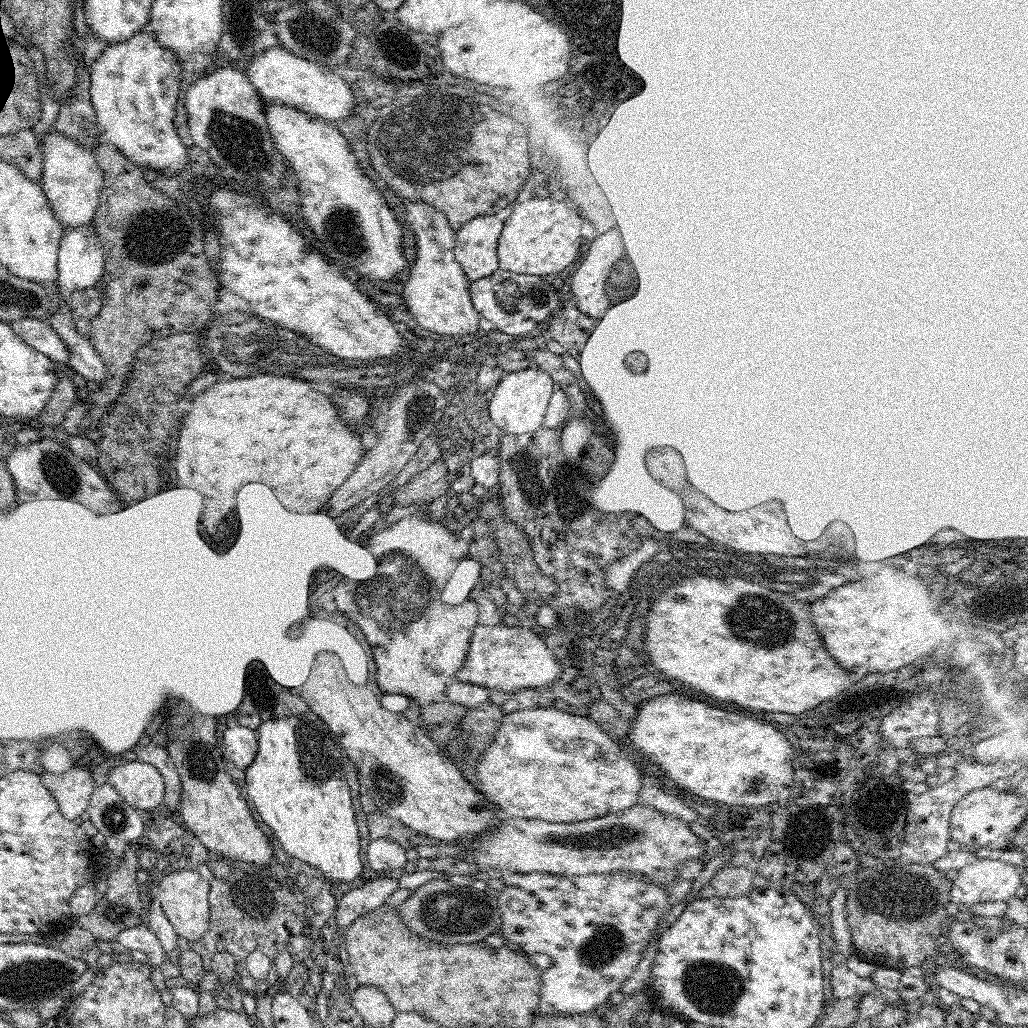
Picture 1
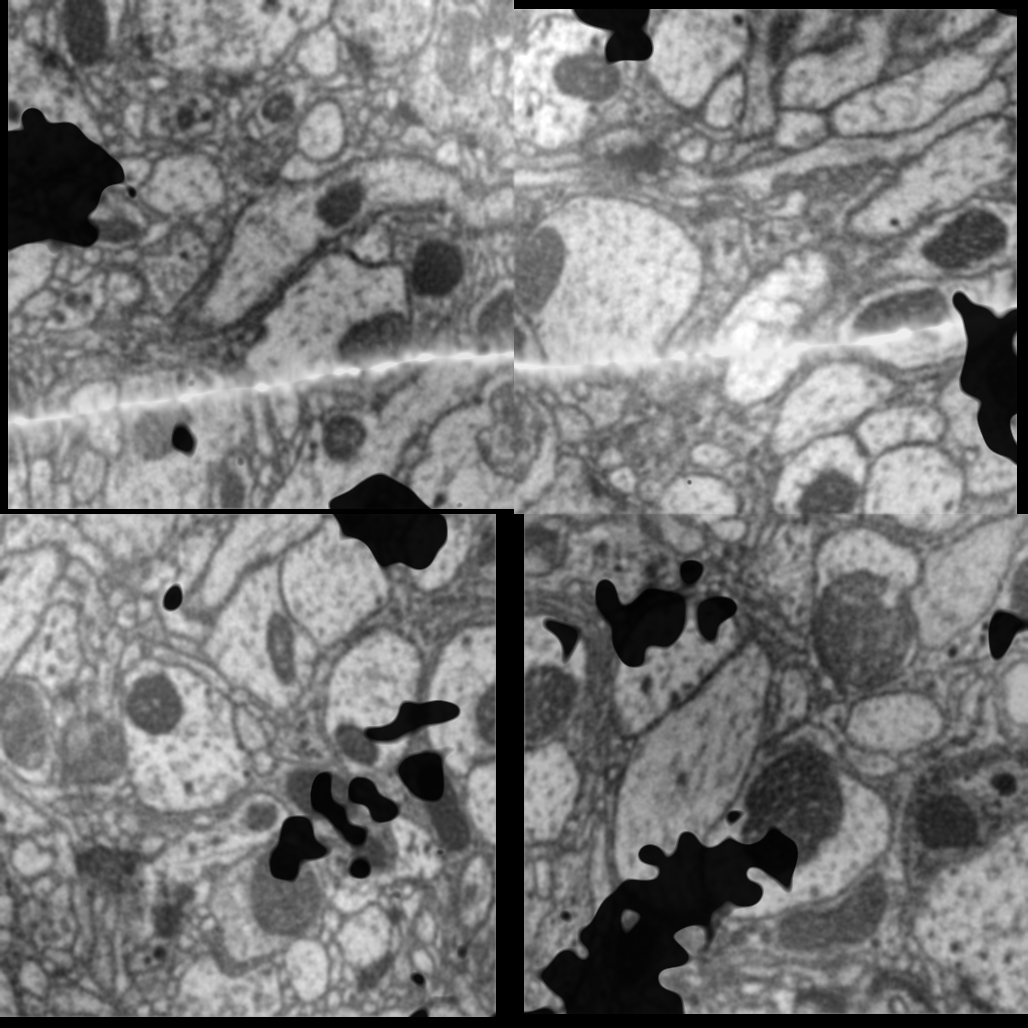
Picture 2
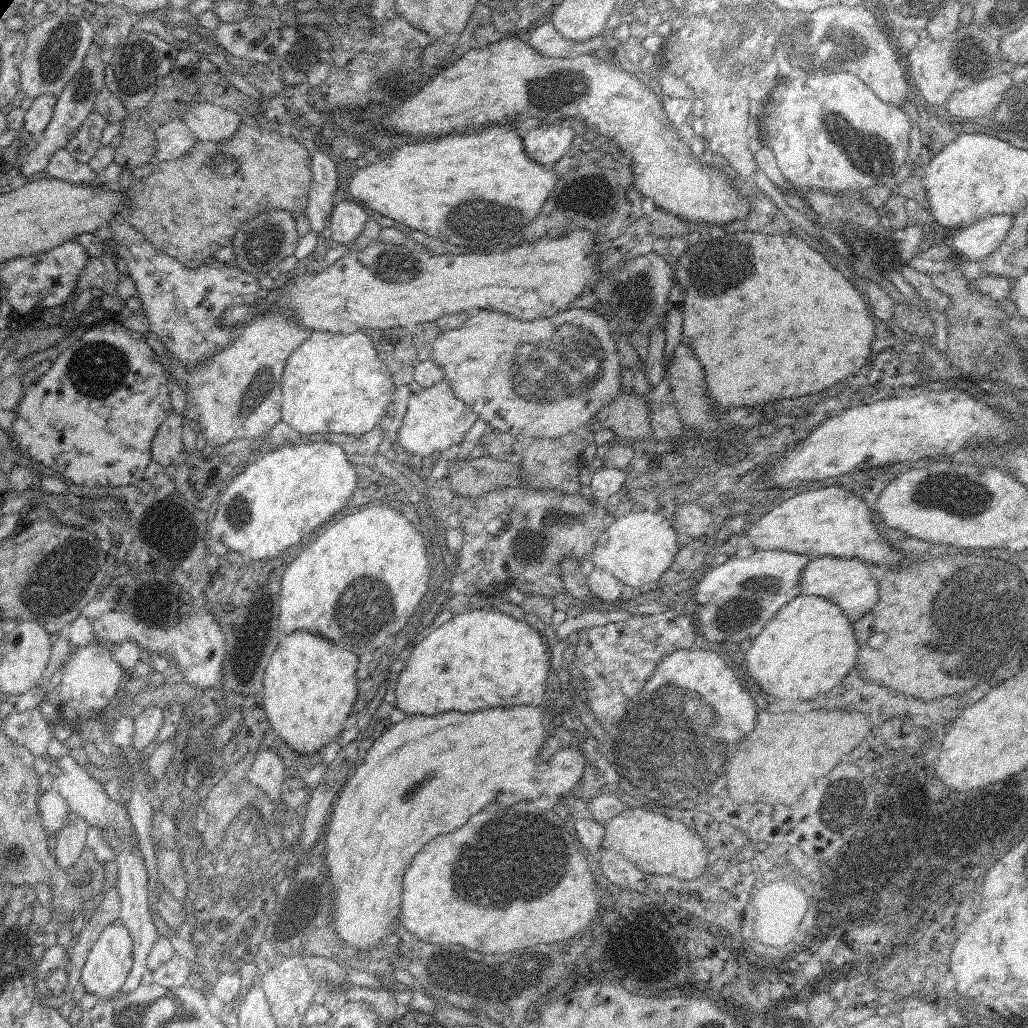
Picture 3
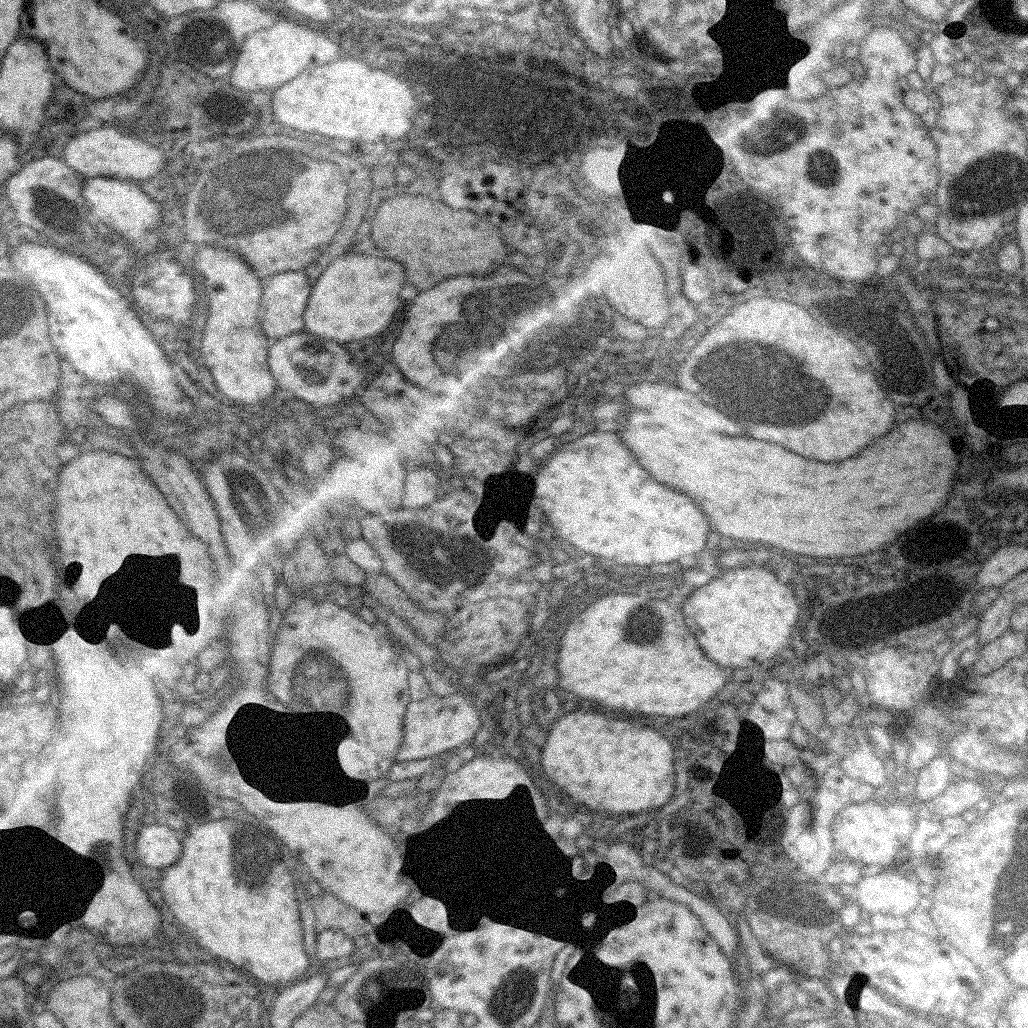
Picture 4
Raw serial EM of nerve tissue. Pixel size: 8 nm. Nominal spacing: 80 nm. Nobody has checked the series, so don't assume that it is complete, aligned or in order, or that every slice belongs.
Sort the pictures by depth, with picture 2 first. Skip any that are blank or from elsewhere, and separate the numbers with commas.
2, 3, 1, 4

